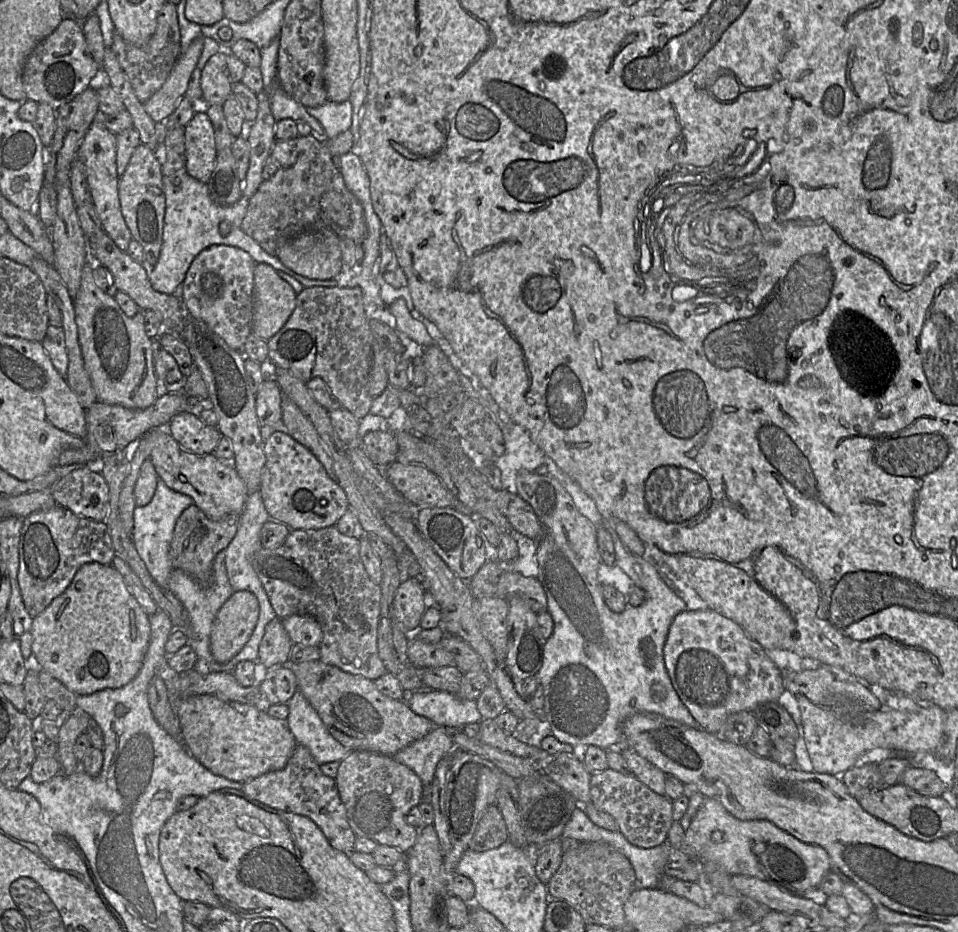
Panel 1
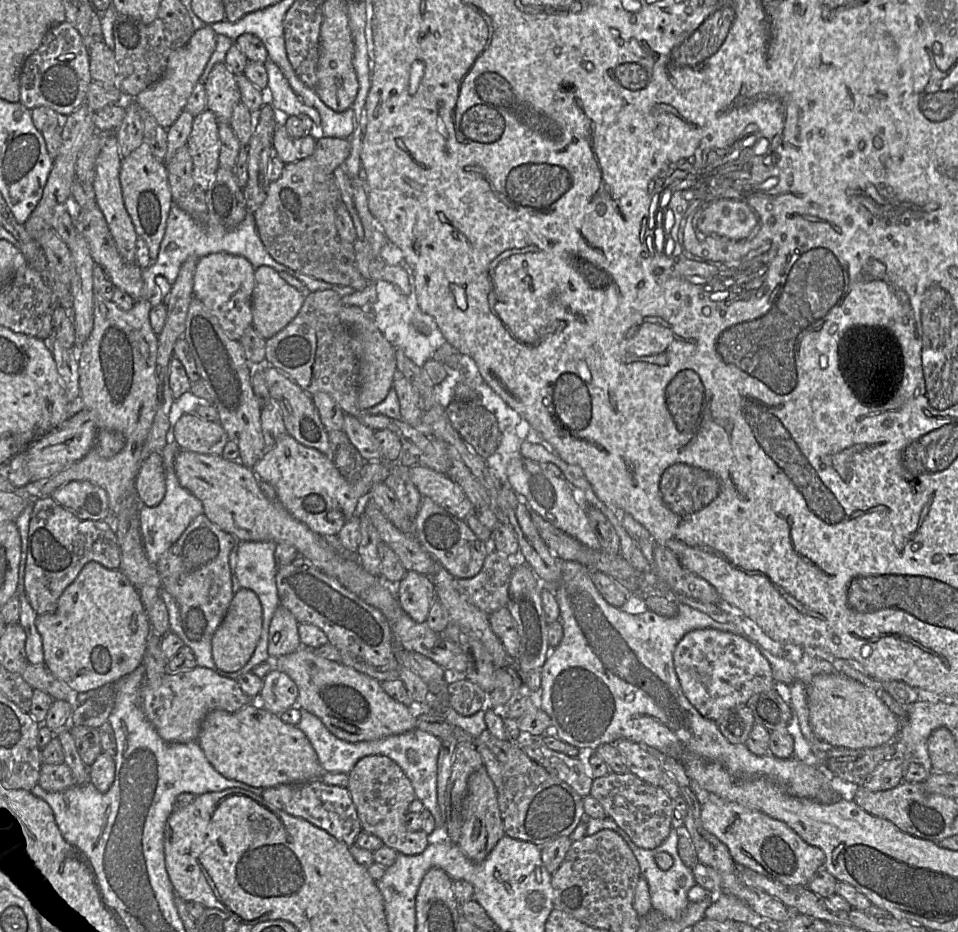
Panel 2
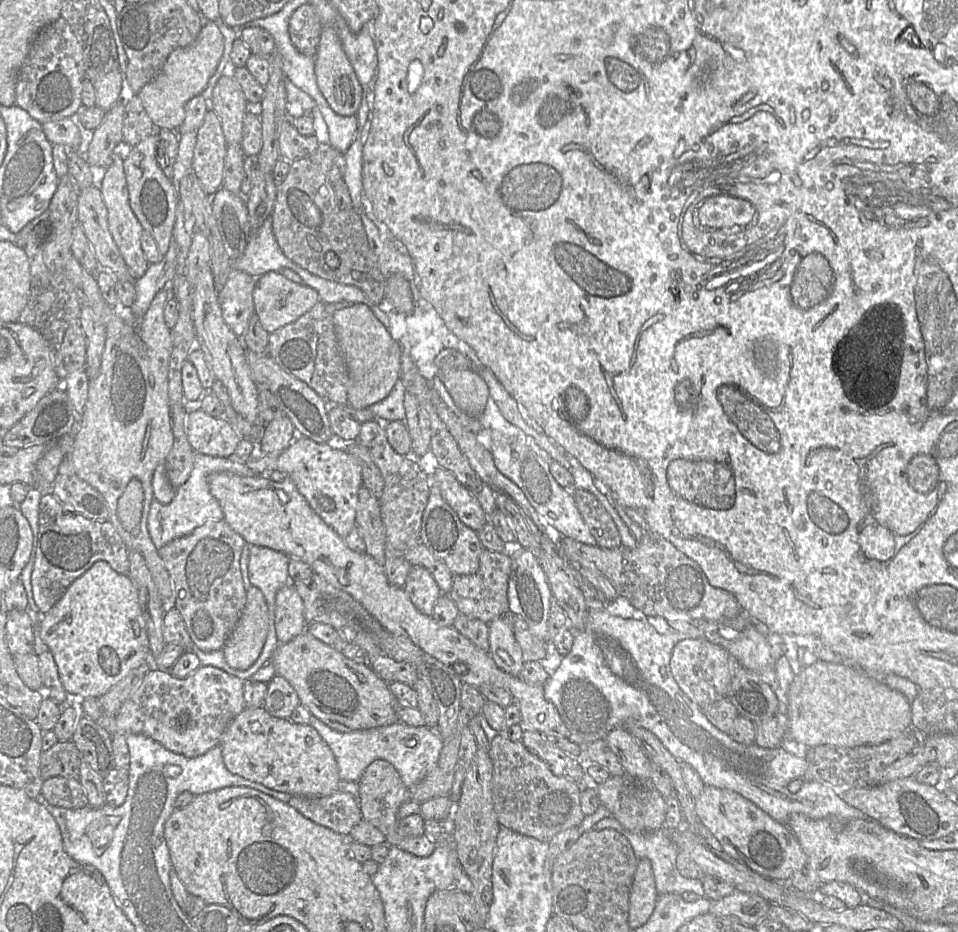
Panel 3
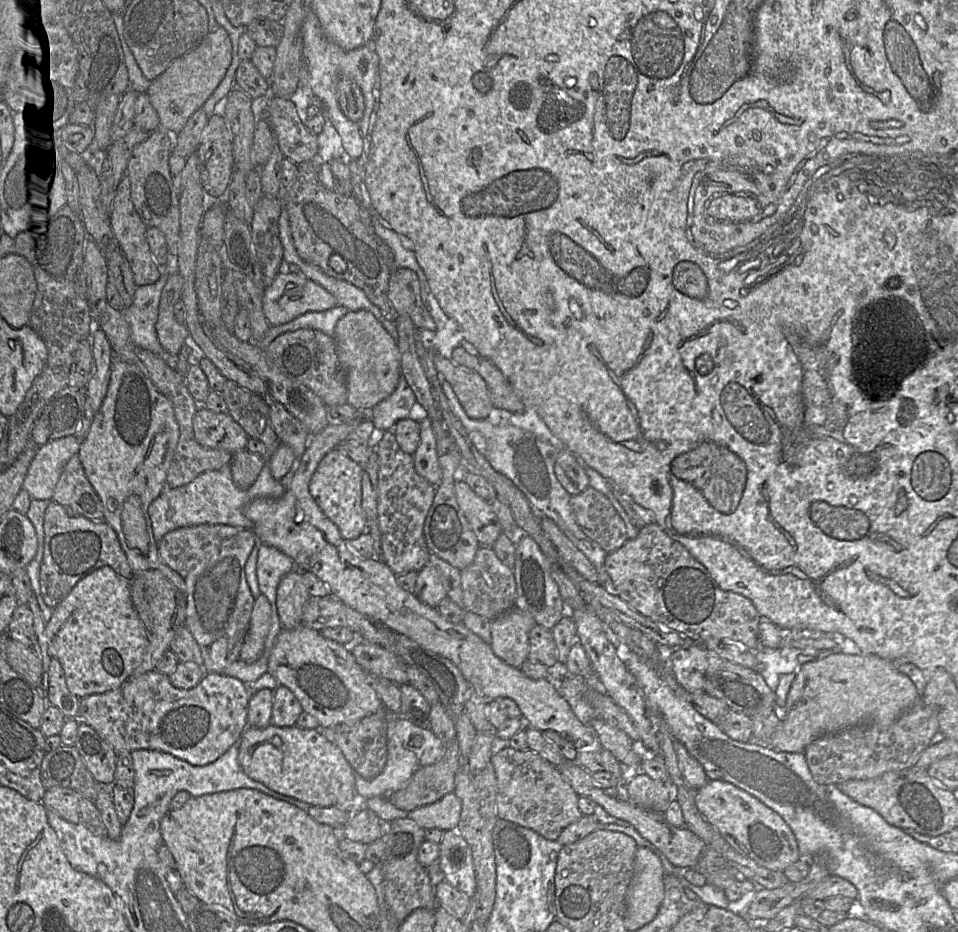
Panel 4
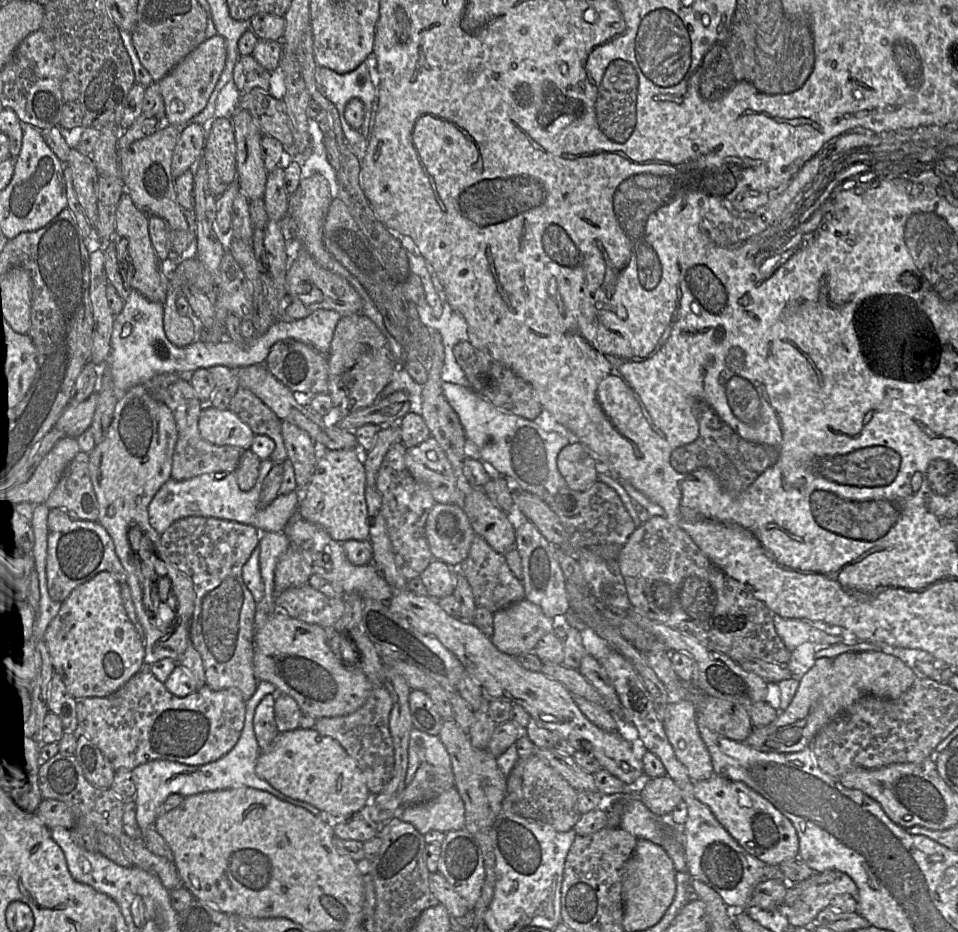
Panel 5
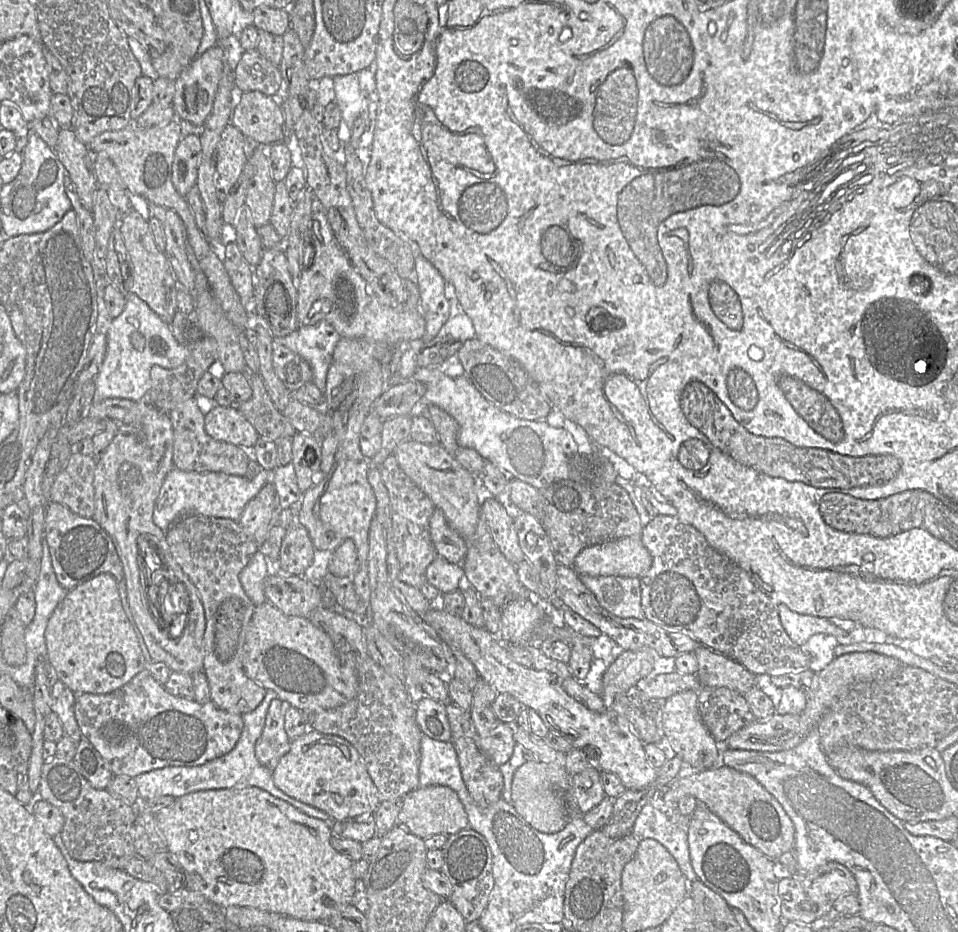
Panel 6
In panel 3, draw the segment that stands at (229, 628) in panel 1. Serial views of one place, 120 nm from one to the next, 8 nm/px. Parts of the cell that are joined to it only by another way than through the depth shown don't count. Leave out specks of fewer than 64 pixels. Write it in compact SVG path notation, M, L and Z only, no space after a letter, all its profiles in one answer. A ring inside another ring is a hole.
M256 586L246 591L246 604L222 651L226 662L235 669L247 670L258 659L268 634L268 606Z

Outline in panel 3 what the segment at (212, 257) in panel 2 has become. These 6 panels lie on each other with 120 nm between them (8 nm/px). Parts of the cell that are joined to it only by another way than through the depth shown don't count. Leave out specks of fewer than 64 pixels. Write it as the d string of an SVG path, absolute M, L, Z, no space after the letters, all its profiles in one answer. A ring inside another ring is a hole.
M232 268L226 283L218 291L218 300L223 319L233 333L243 338L251 316L255 313L253 294L256 278Z

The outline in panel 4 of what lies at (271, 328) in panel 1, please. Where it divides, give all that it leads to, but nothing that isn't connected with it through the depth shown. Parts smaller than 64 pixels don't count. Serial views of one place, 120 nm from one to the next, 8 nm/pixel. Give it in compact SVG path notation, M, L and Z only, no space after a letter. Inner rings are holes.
M278 273L272 283L265 287L262 307L271 326L278 326L311 311L324 311L337 306L335 297L324 287L302 273Z

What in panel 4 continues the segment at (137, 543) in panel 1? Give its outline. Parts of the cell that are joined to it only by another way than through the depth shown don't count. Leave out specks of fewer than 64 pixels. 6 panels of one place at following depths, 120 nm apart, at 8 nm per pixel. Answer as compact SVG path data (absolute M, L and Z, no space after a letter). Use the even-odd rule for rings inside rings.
M267 461L249 488L239 488L235 485L230 465L218 470L204 471L186 485L177 488L165 487L149 504L148 515L154 539L158 543L169 531L199 524L227 524L252 530L253 522L244 515L244 507L256 498L277 499L284 493L285 487L273 478Z

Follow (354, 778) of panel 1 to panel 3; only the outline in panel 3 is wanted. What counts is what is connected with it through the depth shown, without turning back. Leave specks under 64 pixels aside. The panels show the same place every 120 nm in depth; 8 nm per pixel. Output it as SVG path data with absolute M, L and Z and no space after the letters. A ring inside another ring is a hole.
M386 760L373 761L357 782L359 786L359 806L362 819L378 828L386 838L386 844L395 846L418 857L430 856L436 842L426 834L418 837L404 837L397 832L397 812L409 800L409 789L404 785L398 771Z

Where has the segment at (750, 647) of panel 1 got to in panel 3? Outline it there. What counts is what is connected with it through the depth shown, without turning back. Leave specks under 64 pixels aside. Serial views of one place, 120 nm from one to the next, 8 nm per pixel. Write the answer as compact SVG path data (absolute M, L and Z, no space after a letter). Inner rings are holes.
M704 638L685 639L672 651L670 670L683 693L699 708L727 698L732 680L740 666L738 660L722 646Z

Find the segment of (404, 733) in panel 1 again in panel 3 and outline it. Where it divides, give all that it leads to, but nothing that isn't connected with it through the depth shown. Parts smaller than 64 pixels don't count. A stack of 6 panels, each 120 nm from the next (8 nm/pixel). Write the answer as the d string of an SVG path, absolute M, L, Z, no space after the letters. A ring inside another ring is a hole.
M307 629L285 643L279 643L271 662L276 674L284 677L297 692L300 704L323 723L340 732L388 726L399 721L389 683L368 665L359 664L332 646L323 643Z

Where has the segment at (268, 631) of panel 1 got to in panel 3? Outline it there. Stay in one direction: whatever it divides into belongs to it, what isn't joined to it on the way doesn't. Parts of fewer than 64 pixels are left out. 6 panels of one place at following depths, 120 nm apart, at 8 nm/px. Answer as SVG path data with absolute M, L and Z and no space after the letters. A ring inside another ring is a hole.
M292 580L281 587L275 597L275 629L279 643L285 643L301 634L307 629L307 621L304 616L304 604L301 596L292 584Z

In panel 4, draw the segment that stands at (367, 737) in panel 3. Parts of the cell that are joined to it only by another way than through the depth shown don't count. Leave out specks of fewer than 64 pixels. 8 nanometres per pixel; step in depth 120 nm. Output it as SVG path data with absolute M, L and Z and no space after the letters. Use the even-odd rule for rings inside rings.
M390 713L387 723L387 761L385 768L374 779L365 779L354 772L356 791L361 798L366 800L374 797L390 799L390 795L403 788L409 782L414 772L420 767L438 762L443 757L444 752L445 744L435 736L431 729L418 727L400 714ZM413 735L422 737L421 747L414 748L408 744L408 740Z

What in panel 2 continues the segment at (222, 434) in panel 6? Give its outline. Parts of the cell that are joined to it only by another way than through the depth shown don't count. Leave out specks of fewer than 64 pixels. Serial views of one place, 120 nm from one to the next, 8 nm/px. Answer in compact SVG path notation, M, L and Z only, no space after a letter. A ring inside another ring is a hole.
M183 414L173 427L172 438L181 449L221 456L229 441L219 422L205 420L198 414Z

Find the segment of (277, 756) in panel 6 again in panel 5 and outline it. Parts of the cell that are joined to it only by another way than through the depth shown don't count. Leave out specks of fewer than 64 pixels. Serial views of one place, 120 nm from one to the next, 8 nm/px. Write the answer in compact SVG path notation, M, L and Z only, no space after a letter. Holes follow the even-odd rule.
M266 695L258 704L253 718L253 727L261 752L267 750L280 733L274 715L275 699Z

